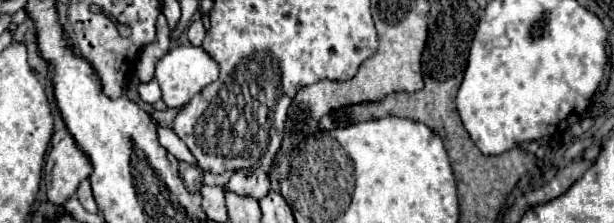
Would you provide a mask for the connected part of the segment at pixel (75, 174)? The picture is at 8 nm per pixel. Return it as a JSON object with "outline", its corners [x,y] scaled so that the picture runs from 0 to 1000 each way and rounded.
{"outline":[[[107,605],[81,668],[75,731],[85,731],[78,785],[78,901],[88,919],[104,919],[150,776],[143,695],[127,659],[117,605]]]}

